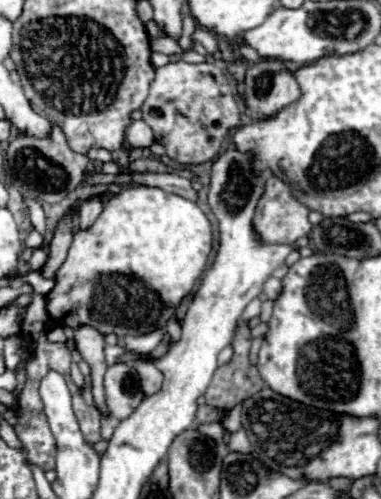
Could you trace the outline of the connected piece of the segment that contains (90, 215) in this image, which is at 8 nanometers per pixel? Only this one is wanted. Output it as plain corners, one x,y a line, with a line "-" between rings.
90,198
88,202
84,202
82,208
80,208
78,228
80,228
80,230
88,230
88,228
96,222
96,218
100,216
100,212
102,212
102,200

